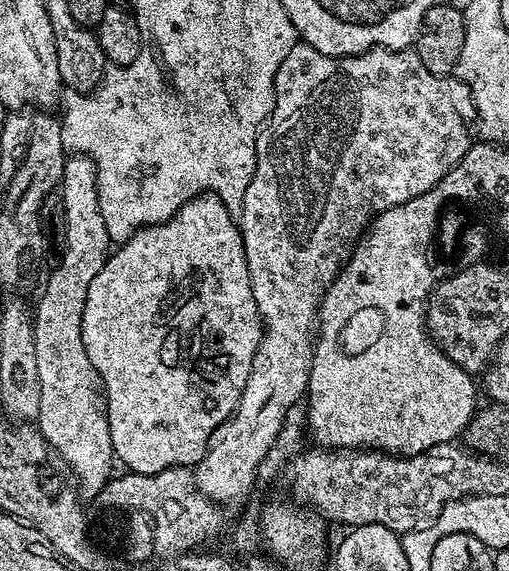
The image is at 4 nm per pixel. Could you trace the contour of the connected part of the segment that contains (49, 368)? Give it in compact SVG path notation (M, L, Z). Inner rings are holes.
M69 155L64 161L64 178L60 181L58 191L64 199L66 214L64 256L55 265L56 269L36 304L36 310L34 308L34 345L41 386L38 427L48 447L74 477L79 491L85 497L96 498L113 479L114 455L104 381L100 379L98 370L94 370L94 362L90 362L90 354L86 354L86 346L82 342L82 314L86 306L86 294L90 290L90 282L94 282L98 270L102 270L110 255L110 241L100 209L94 161L89 156Z

